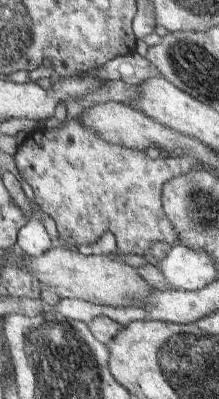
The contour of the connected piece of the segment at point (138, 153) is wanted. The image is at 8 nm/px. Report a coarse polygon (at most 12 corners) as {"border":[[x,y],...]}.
{"border":[[83,121],[25,136],[17,173],[60,231],[119,256],[178,244],[153,160]]}

